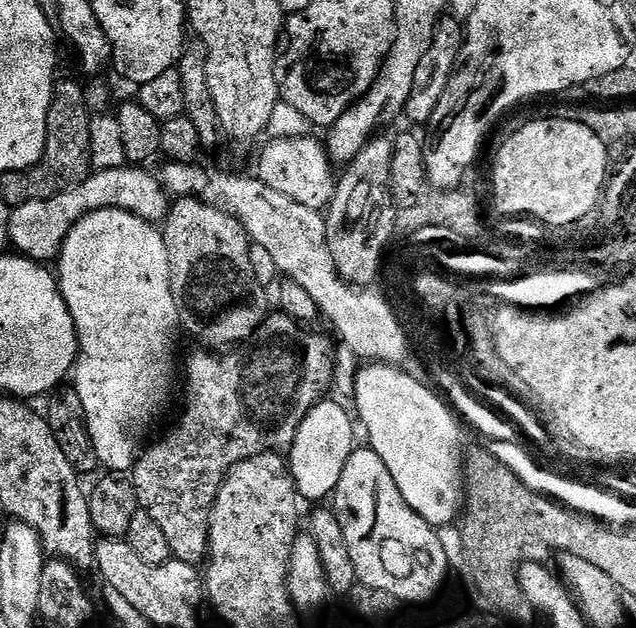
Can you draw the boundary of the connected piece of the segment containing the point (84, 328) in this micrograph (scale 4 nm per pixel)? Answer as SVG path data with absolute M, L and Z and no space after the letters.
M101 207L95 211L89 211L67 233L62 243L62 250L58 252L56 260L56 278L58 288L62 290L62 300L68 305L72 313L74 328L78 331L78 361L74 364L72 372L72 386L76 393L80 393L80 401L84 405L88 433L92 437L92 445L96 449L96 457L99 464L110 473L126 473L134 466L135 459L140 454L138 442L146 431L146 426L154 419L154 414L170 399L170 390L174 387L174 342L178 339L180 324L178 310L176 309L176 297L172 293L170 284L170 266L168 265L168 249L161 230L155 224L149 223L138 215L125 211L120 207Z

